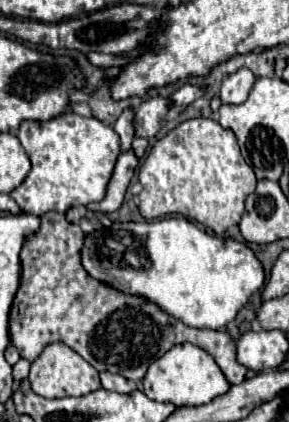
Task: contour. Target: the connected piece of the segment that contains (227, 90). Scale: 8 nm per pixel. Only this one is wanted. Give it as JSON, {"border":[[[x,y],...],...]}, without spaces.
{"border":[[[241,68],[235,74],[227,76],[221,84],[221,102],[223,104],[243,104],[253,88],[255,76],[251,70]]]}

